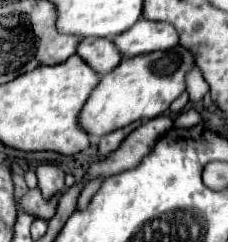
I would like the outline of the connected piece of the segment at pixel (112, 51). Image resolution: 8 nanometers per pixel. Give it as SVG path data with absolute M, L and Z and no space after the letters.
M84 37L78 43L78 55L98 75L108 73L122 59L122 55L118 55L118 49L116 49L116 45L110 39L98 39L98 37Z

